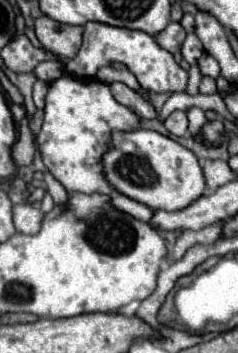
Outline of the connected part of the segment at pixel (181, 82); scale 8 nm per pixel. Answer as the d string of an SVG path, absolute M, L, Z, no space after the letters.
M87 23L83 27L83 45L75 59L67 61L67 73L75 77L95 77L95 73L111 63L123 63L139 81L139 85L149 93L173 93L185 91L187 87L187 71L173 59L173 55L159 47L155 37L149 33L139 33L131 29L119 29L103 23Z

